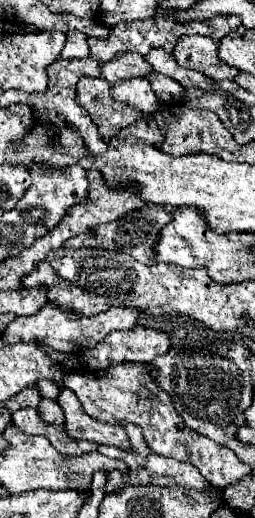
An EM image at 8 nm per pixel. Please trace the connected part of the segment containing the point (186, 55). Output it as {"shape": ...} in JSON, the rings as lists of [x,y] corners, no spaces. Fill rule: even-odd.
{"shape":[[[181,36],[177,40],[175,52],[173,52],[177,64],[183,68],[191,68],[197,72],[203,72],[205,76],[221,82],[221,80],[233,80],[239,70],[233,66],[227,66],[217,56],[217,42],[205,36]]]}

